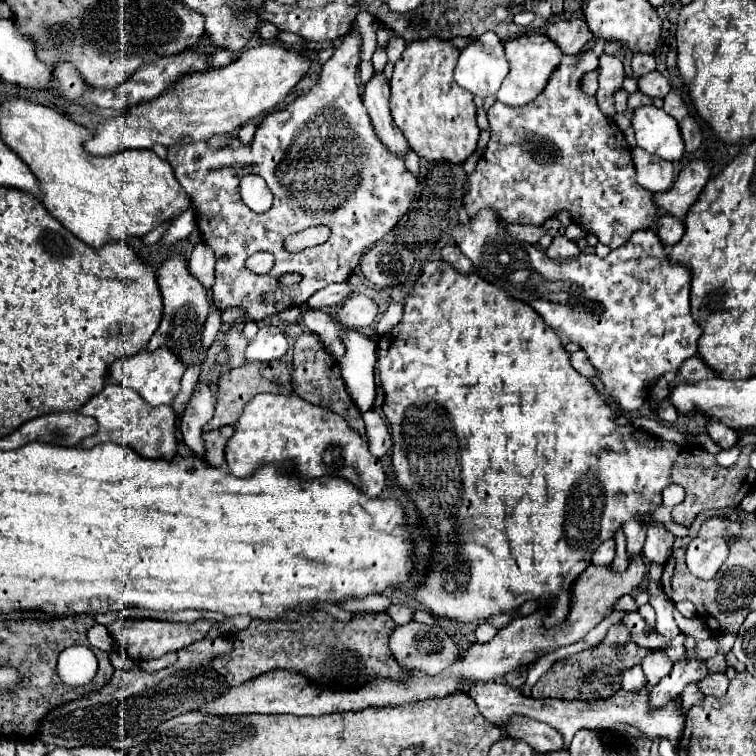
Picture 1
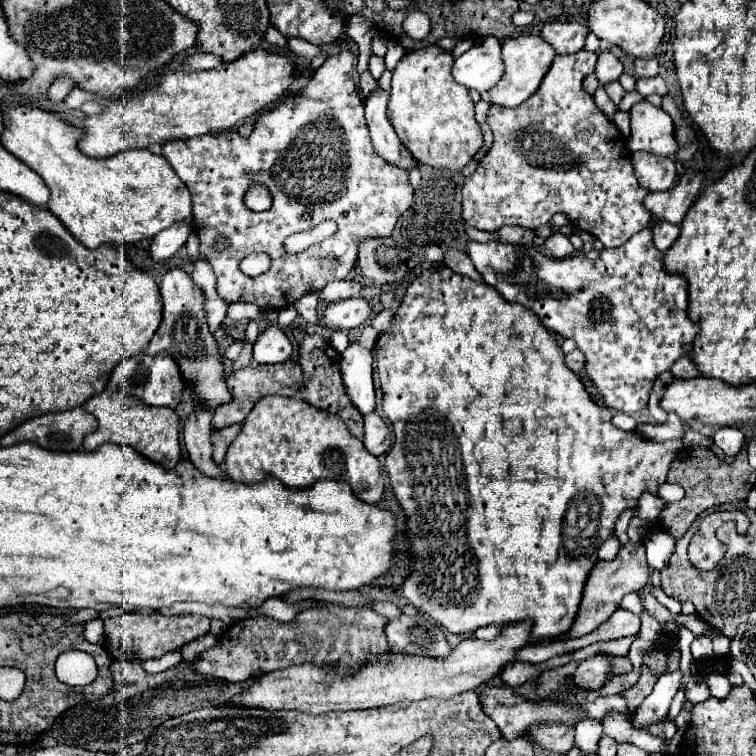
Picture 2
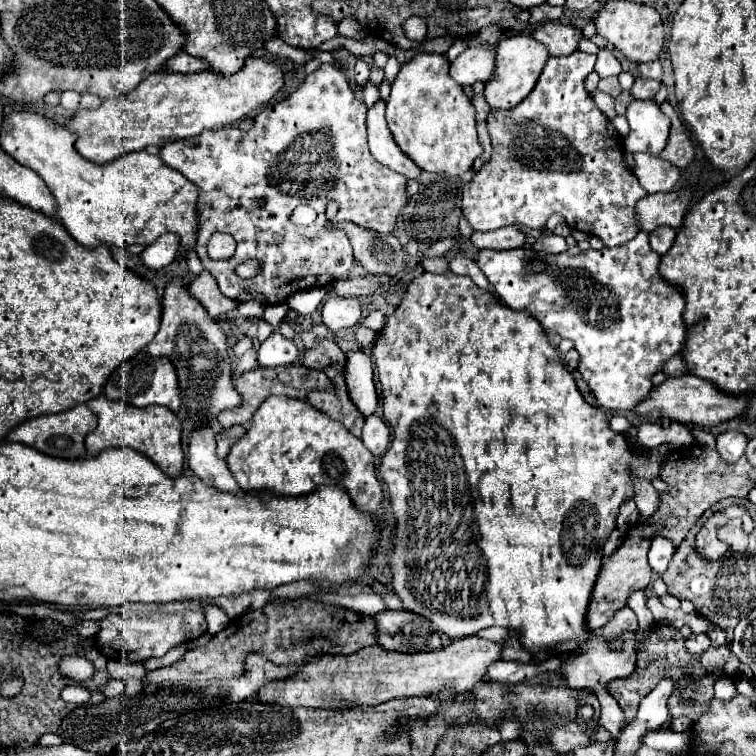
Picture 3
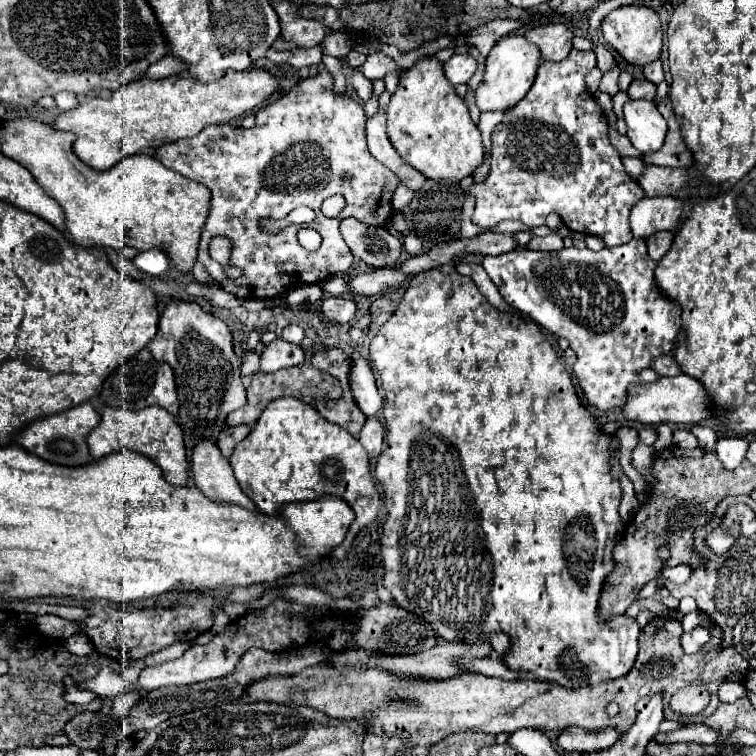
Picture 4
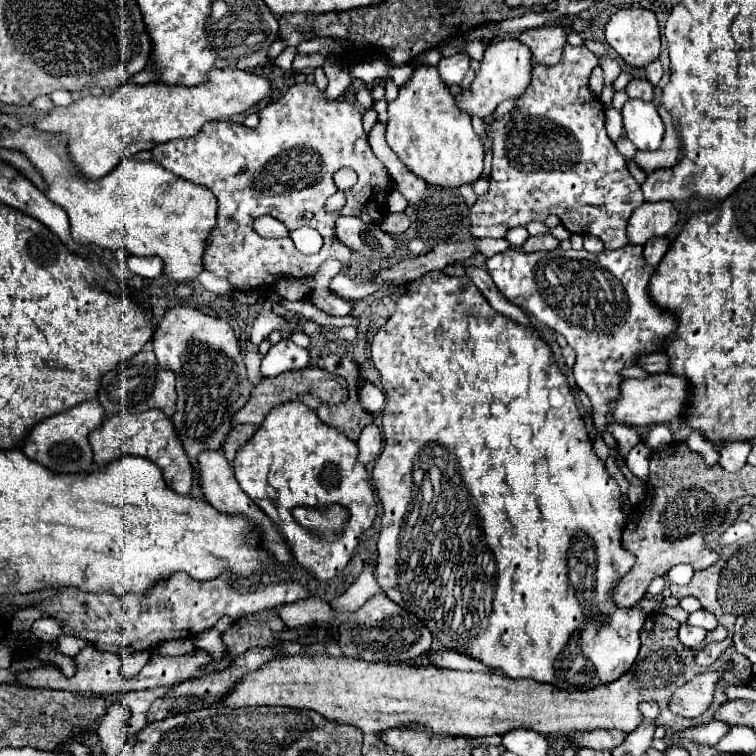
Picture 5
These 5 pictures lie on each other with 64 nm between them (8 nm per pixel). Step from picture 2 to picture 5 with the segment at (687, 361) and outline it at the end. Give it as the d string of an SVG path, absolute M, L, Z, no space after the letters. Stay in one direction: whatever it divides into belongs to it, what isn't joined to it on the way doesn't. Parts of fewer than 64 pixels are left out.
M656 352L656 354L646 354L640 362L638 362L646 372L650 374L662 374L670 370L670 360L664 352Z

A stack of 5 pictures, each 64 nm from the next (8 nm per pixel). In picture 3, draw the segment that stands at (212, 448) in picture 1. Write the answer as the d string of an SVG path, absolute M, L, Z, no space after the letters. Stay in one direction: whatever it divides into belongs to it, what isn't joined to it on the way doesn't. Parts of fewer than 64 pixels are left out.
M232 426L232 428L228 428L228 430L222 430L222 432L216 436L216 444L218 444L216 454L218 454L220 458L226 458L230 446L232 446L240 436L244 436L244 432L246 432L246 430L244 430L242 426Z

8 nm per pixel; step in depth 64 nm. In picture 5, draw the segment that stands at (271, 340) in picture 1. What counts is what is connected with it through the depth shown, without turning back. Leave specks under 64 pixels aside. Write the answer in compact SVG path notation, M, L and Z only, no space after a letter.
M288 338L270 346L268 354L262 358L262 376L278 376L286 370L300 370L308 366L308 350L296 346Z

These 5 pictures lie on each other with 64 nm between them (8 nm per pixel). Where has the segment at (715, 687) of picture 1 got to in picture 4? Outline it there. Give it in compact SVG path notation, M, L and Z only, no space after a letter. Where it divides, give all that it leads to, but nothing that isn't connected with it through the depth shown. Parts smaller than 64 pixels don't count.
M722 682L718 688L720 702L734 702L742 696L746 696L746 688L742 682Z

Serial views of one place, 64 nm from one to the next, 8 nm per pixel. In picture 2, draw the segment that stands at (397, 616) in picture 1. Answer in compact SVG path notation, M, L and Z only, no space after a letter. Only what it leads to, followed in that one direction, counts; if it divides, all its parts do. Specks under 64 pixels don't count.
M378 602L378 604L374 606L374 610L376 610L378 614L382 614L382 616L386 616L388 620L390 620L390 618L396 618L396 616L402 616L402 610L400 610L394 602Z

